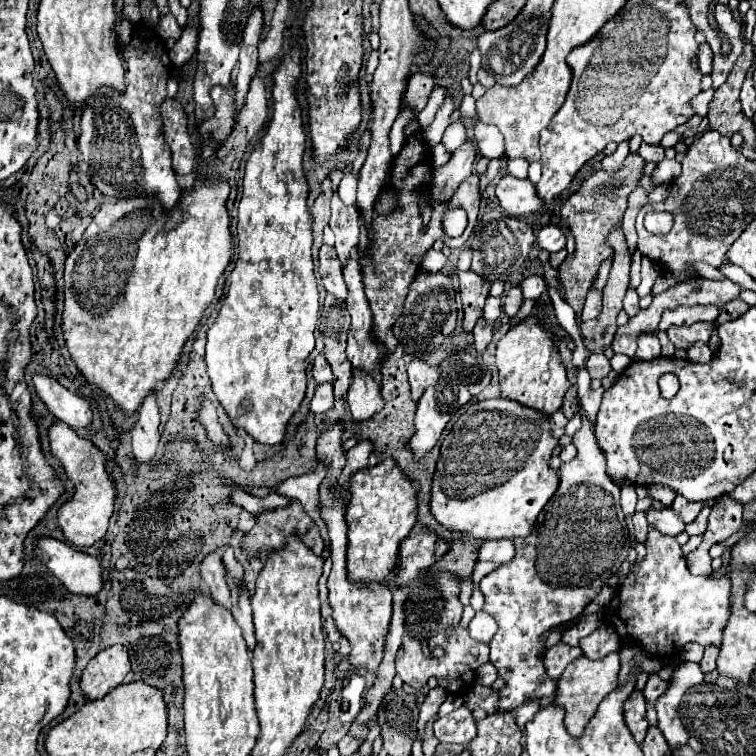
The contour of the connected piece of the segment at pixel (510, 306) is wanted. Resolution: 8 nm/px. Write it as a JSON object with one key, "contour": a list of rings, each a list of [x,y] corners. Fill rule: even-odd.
{"contour":[[[517,284],[516,287],[508,291],[506,297],[504,297],[504,311],[506,311],[506,315],[514,317],[514,315],[518,313],[518,309],[520,309],[522,301],[524,301],[524,297],[519,285]]]}

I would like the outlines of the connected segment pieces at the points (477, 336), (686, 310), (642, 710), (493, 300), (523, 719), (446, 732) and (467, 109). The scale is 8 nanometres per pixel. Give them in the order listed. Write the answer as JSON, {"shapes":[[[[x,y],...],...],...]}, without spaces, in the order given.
{"shapes":[[[[484,317],[478,319],[478,325],[472,329],[472,335],[474,335],[474,345],[476,345],[476,351],[482,353],[488,343],[492,341],[492,331],[494,331],[494,323],[486,321]]],[[[678,307],[662,315],[660,331],[666,331],[672,325],[692,325],[698,321],[714,321],[718,317],[718,307]]],[[[634,691],[630,695],[630,699],[624,705],[624,719],[626,725],[630,729],[630,733],[634,735],[636,743],[644,741],[644,735],[648,731],[648,721],[646,721],[646,703],[644,703],[644,695],[642,691]]],[[[488,297],[486,307],[484,307],[484,317],[490,321],[496,321],[502,313],[502,299],[500,297]]],[[[532,699],[532,701],[522,703],[522,705],[516,709],[518,725],[520,725],[520,727],[524,727],[530,719],[534,719],[534,715],[538,713],[538,709],[540,709],[540,699]]],[[[460,707],[434,723],[434,733],[442,743],[468,745],[476,735],[476,723],[468,707]]],[[[466,95],[458,109],[462,113],[462,119],[472,119],[472,117],[476,117],[476,100],[472,95]]]]}

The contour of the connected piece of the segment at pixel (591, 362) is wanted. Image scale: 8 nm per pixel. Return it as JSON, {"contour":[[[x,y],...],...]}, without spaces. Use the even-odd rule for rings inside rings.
{"contour":[[[590,355],[586,361],[586,369],[592,379],[604,379],[610,373],[610,361],[602,355]]]}

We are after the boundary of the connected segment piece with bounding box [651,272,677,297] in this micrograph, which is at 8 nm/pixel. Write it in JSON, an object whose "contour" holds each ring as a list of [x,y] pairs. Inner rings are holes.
{"contour":[[[669,272],[659,275],[651,289],[651,295],[654,297],[676,283],[676,278]]]}

